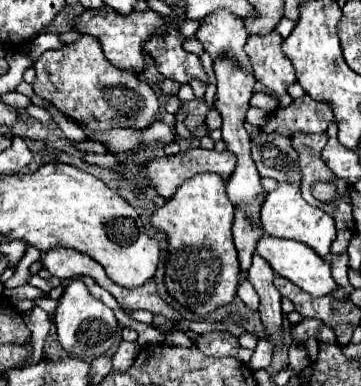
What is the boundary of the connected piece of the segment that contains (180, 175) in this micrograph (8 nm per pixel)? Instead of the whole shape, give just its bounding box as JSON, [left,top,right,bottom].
[142,147,236,199]

